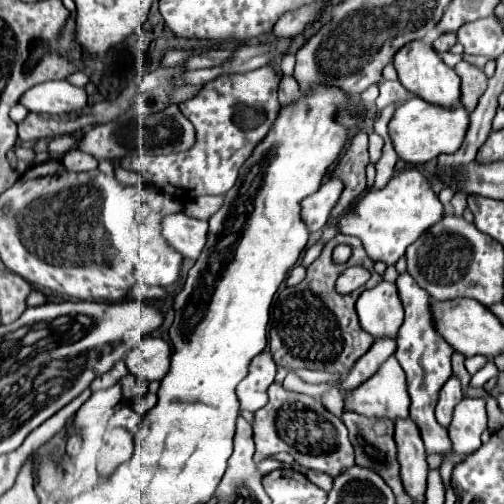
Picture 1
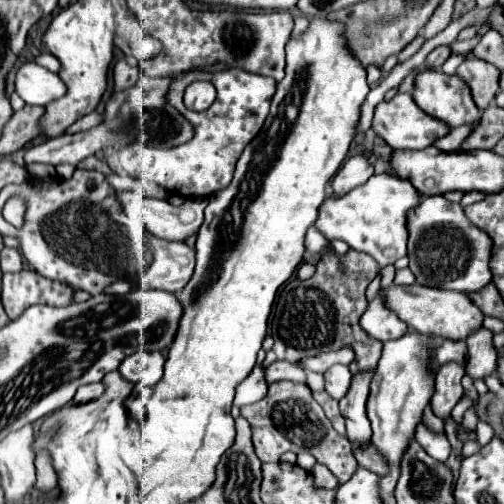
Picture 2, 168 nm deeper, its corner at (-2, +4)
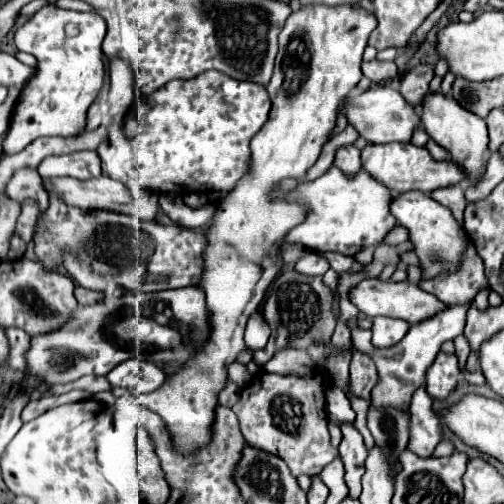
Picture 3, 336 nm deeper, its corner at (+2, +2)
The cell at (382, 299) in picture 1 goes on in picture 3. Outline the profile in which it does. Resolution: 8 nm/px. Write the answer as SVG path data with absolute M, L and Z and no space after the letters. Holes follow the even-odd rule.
M372 317L372 345L374 347L392 347L406 335L408 329L410 327L406 325L406 321Z

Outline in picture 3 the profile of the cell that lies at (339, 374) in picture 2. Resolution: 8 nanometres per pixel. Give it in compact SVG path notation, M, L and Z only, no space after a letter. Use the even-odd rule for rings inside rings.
M330 385L326 389L326 411L328 411L328 417L330 421L342 425L346 421L354 421L356 413L352 411L350 407L350 401L346 399L344 391L338 389L336 385Z

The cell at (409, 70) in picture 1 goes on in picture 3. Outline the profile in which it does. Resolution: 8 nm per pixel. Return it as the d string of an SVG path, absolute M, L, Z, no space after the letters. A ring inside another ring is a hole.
M426 93L426 97L422 99L422 127L426 129L426 133L444 149L450 151L452 159L460 165L466 167L468 173L468 181L476 183L482 173L484 173L484 165L488 159L488 131L486 131L486 123L484 119L476 117L474 113L466 111L454 97L444 95L444 93Z

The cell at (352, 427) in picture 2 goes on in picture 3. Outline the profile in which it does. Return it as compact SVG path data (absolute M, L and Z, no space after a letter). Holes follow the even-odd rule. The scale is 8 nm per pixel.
M354 423L340 425L340 429L342 429L342 443L338 451L346 469L344 479L346 479L346 485L350 487L350 497L358 497L360 477L364 475L364 461L368 457L368 449L364 445L360 431L354 427Z

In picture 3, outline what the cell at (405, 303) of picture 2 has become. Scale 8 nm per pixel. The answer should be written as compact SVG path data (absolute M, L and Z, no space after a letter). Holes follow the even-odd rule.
M374 279L374 281L362 281L360 285L356 285L352 291L350 291L350 299L352 303L368 317L376 317L376 315L384 315L384 317L394 317L394 319L402 319L406 321L408 325L416 325L416 323L422 323L442 311L446 311L446 303L438 301L438 297L422 291L418 285L410 283L410 281L402 281L402 283L394 283L394 281L380 281L380 279Z

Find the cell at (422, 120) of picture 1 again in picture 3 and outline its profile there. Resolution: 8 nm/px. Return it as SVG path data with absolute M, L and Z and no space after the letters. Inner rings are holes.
M386 85L386 87L376 87L376 89L370 89L362 95L350 95L342 107L348 115L348 121L350 125L354 125L358 129L358 133L370 141L370 143L410 143L412 139L412 133L414 129L418 129L420 125L420 117L416 113L416 107L410 105L402 93L398 89L394 89L392 85Z

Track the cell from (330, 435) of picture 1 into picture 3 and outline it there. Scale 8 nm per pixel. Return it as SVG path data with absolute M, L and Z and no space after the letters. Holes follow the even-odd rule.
M316 371L312 377L258 373L246 383L240 391L240 401L232 407L246 443L284 459L296 477L302 473L314 477L338 457L338 449L332 447L326 427L324 379L328 389L330 379L324 371Z

